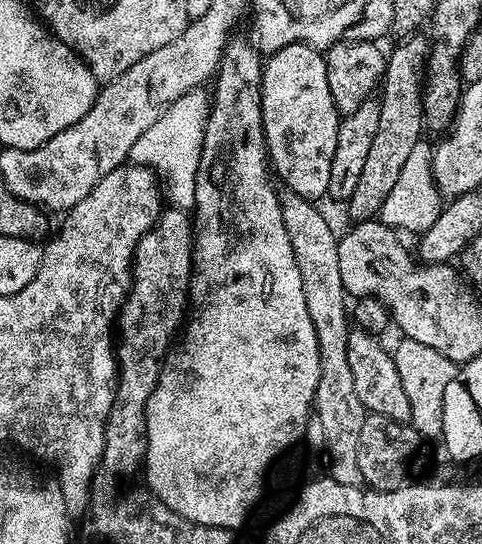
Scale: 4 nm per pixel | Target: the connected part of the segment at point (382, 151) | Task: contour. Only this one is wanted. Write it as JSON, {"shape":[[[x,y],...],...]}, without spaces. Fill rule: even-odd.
{"shape":[[[422,36],[403,37],[399,41],[402,43],[394,51],[389,51],[386,72],[382,75],[380,85],[380,125],[376,127],[376,136],[372,140],[372,149],[368,151],[360,181],[356,183],[356,192],[352,192],[348,200],[351,219],[370,220],[379,215],[412,148],[423,141],[422,83],[428,42],[425,37],[418,37]]]}

